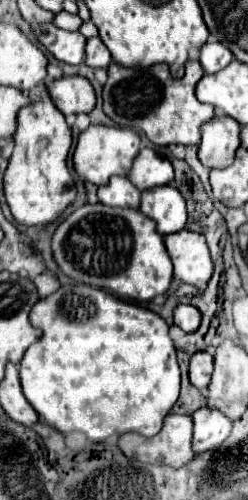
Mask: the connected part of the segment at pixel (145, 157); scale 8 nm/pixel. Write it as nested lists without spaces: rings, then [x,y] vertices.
[[[143,148],[133,160],[129,180],[139,190],[173,184],[173,166],[165,156],[157,154],[153,148]]]

